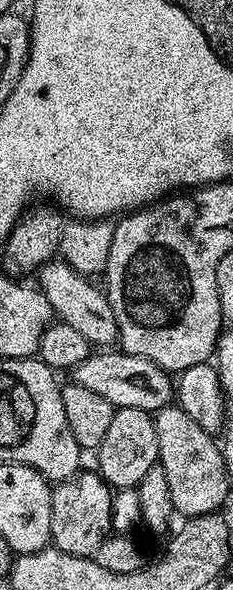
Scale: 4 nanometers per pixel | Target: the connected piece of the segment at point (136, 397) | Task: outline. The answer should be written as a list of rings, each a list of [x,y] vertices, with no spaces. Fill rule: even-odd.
[[[115,348],[91,353],[70,371],[69,378],[71,382],[81,384],[81,388],[90,388],[92,392],[97,392],[97,396],[105,396],[105,400],[116,408],[124,406],[154,412],[168,405],[173,398],[173,378],[168,371],[153,364],[153,360],[124,354]]]

